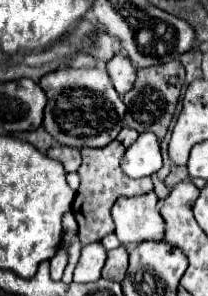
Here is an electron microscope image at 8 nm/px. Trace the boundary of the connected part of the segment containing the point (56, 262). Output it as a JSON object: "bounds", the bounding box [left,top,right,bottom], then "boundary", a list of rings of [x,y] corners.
{"bounds":[50,250,68,280],"boundary":[[[58,250],[58,254],[50,260],[50,274],[54,280],[60,280],[62,278],[62,272],[68,264],[68,252],[66,250]]]}

